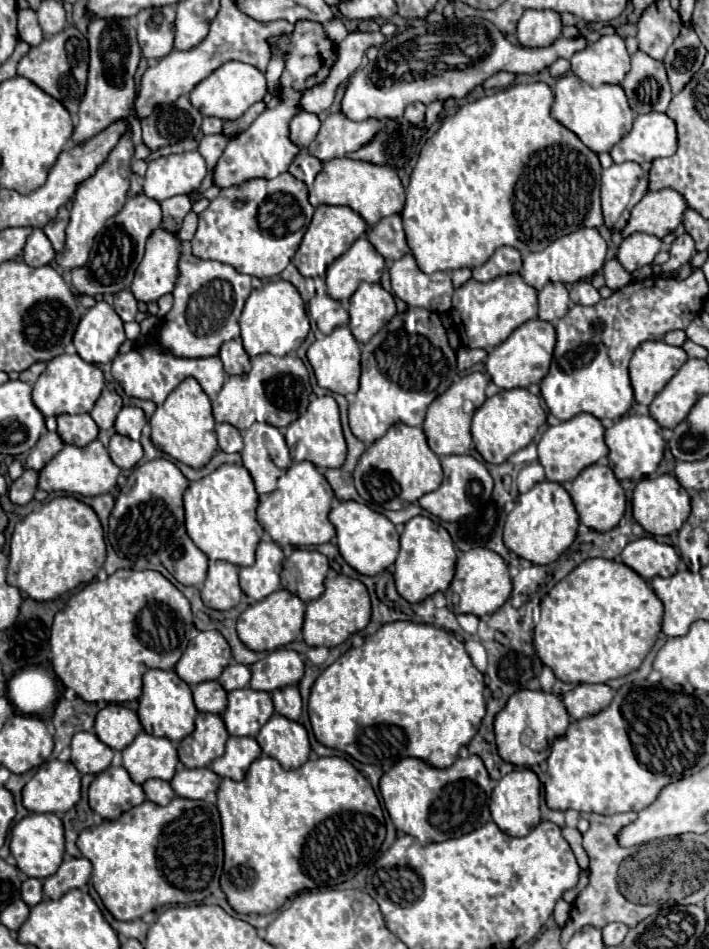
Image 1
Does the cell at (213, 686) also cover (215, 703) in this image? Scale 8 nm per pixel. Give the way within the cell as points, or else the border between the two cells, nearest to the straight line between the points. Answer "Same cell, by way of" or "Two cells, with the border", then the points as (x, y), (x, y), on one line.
Same cell, by way of (201, 701)

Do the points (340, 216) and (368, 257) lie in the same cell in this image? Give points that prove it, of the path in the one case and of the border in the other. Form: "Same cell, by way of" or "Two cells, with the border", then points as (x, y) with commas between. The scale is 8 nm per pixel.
Two cells, with the border (324, 279), (327, 267), (343, 255), (343, 253), (346, 253), (359, 237), (365, 235)

